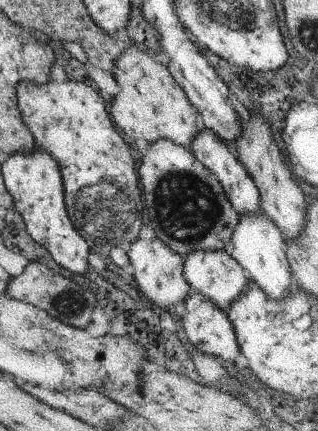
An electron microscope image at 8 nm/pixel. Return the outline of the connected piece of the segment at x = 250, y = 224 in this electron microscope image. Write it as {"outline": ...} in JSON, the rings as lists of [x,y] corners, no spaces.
{"outline":[[[261,211],[238,215],[238,222],[231,232],[228,254],[240,263],[249,281],[274,300],[289,296],[292,292],[292,279],[285,250],[286,243],[280,229]]]}

